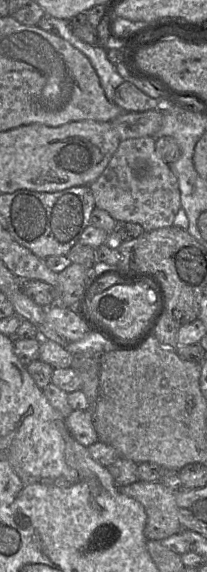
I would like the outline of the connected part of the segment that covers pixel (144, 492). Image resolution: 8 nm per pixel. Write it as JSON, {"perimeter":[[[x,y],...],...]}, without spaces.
{"perimeter":[[[137,481],[133,484],[119,487],[119,491],[140,502],[145,508],[147,522],[144,529],[148,540],[162,540],[182,530],[179,521],[179,511],[176,503],[176,492],[163,485],[161,482]]]}

